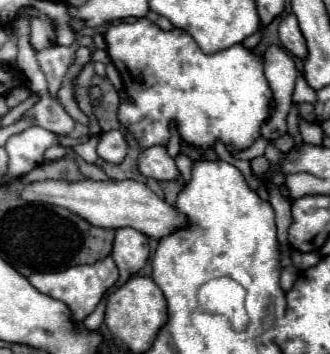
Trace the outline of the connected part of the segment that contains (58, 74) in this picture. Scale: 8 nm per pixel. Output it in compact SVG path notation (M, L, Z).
M79 37L69 47L65 47L65 45L51 45L47 49L35 51L37 61L39 61L39 67L45 73L47 91L49 91L51 97L57 97L57 91L61 89L61 85L65 81L65 75L67 75L69 67L75 61L75 51L79 47L87 47L93 53L95 51L93 37Z

